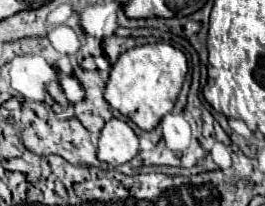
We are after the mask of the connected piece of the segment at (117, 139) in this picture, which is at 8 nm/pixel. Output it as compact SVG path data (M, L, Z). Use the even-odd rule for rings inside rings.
M110 119L98 139L98 159L118 167L128 163L138 153L138 137L126 121Z

